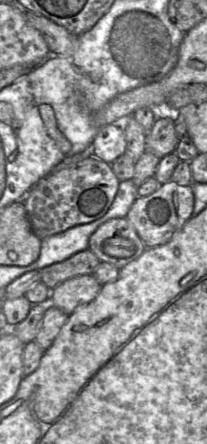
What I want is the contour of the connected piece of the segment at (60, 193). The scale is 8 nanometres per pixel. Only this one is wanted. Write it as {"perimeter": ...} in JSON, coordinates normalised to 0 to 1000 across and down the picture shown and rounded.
{"perimeter":[[[449,349],[300,383],[251,385],[193,403],[111,446],[159,523],[213,538],[478,493],[546,457],[575,412],[536,369]]]}

